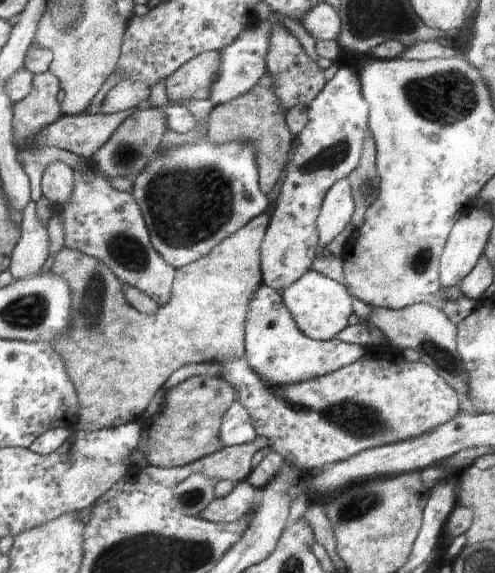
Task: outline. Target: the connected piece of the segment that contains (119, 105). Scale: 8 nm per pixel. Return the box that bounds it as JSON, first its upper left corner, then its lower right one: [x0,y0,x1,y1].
[99,79,151,113]

